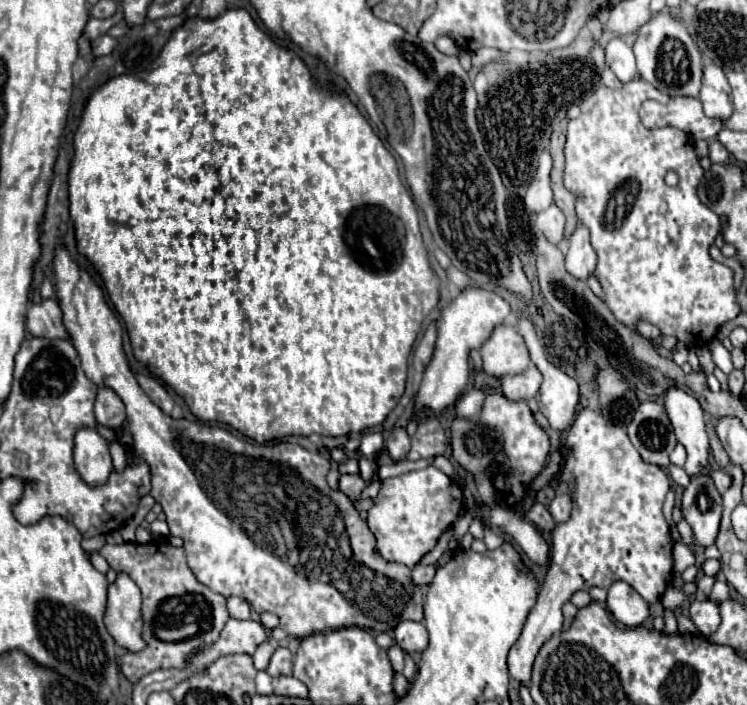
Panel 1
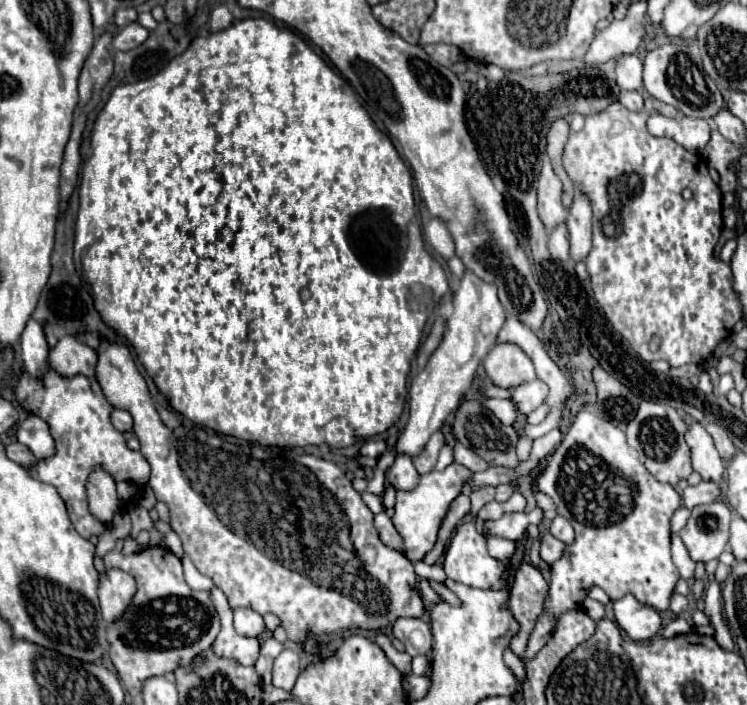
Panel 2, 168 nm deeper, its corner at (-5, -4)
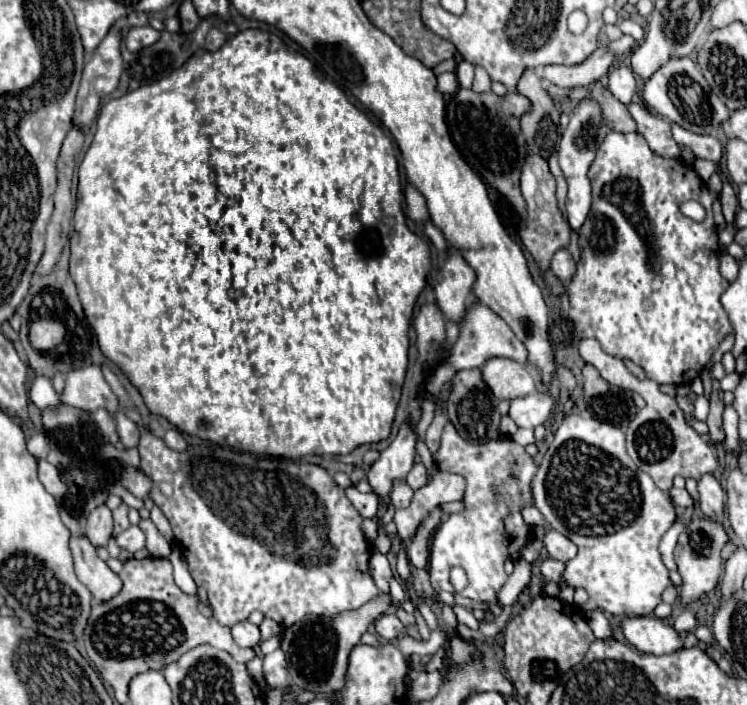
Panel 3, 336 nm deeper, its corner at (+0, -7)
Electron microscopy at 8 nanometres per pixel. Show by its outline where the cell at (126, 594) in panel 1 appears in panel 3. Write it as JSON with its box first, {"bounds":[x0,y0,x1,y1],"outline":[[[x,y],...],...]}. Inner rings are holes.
{"bounds":[70,538,122,602],"outline":[[[88,538],[70,540],[70,550],[74,556],[74,568],[78,580],[92,592],[94,602],[108,602],[122,590],[122,580],[114,574],[104,560],[100,560],[94,552],[94,546]]]}

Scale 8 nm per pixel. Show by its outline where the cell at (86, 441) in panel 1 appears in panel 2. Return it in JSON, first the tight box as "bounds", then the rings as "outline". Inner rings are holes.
{"bounds":[87,469,119,523],"outline":[[[95,469],[87,483],[89,511],[101,523],[111,523],[113,515],[119,511],[119,499],[115,491],[115,481],[103,469]]]}

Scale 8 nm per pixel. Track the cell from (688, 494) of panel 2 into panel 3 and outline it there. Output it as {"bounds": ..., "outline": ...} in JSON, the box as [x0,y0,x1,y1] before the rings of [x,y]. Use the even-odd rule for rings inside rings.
{"bounds":[668,488,694,508],"outline":[[[672,488],[668,494],[670,494],[672,502],[676,502],[676,506],[680,506],[680,508],[690,508],[690,506],[694,506],[694,500],[692,500],[692,496],[690,496],[690,492],[688,492],[686,488],[684,488],[684,490]]]}

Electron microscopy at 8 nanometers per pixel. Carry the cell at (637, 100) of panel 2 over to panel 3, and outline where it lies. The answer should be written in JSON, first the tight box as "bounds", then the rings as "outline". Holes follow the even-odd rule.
{"bounds":[628,102,680,158],"outline":[[[630,102],[628,104],[628,112],[634,118],[638,132],[646,138],[648,146],[656,154],[660,154],[660,156],[672,156],[672,158],[680,156],[680,148],[678,148],[678,144],[672,138],[670,122],[666,118],[652,114],[640,102]]]}

